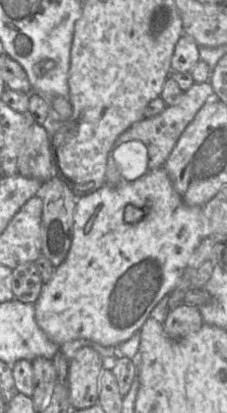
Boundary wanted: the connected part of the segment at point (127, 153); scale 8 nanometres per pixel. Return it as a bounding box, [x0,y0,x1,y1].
[113,140,148,181]

